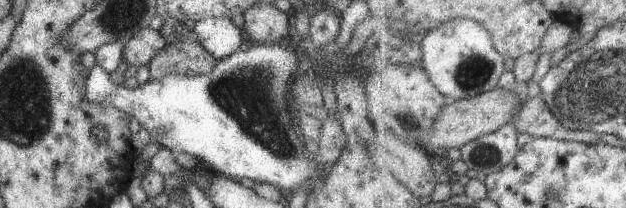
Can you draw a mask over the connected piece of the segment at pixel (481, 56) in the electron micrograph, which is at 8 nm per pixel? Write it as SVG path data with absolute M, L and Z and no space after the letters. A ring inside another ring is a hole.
M456 18L439 25L432 33L424 33L423 63L432 83L448 100L470 98L495 90L504 73L505 57L496 49L491 33L470 18Z

